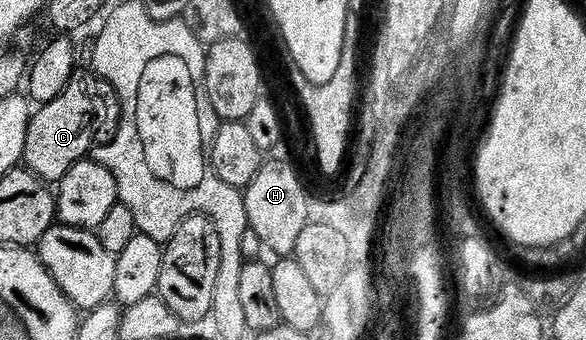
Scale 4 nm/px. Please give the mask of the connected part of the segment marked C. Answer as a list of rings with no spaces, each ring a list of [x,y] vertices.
[[[90,70],[75,71],[60,96],[41,105],[32,116],[26,134],[23,165],[46,184],[57,184],[78,160],[85,159],[93,149],[92,142],[100,118],[108,112],[108,102],[102,97],[99,77]]]

